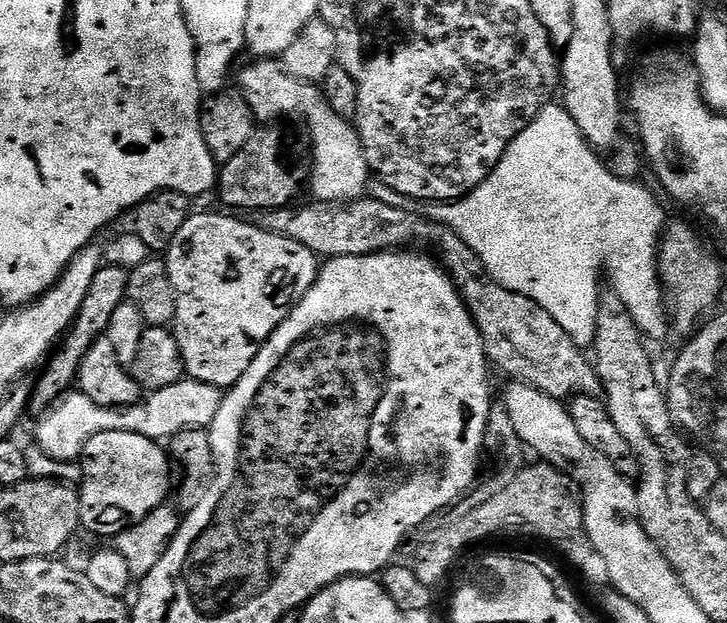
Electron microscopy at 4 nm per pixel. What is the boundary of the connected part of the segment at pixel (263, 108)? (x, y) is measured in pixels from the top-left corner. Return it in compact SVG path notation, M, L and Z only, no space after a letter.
M260 58L240 72L238 91L244 95L257 121L276 122L279 116L301 120L308 127L310 144L311 199L326 204L343 204L346 200L361 199L370 188L370 169L360 135L345 117L334 114L330 102L315 84L307 84L290 75L276 58Z

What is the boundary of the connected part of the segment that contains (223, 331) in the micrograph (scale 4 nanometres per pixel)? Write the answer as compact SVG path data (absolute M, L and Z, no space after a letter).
M197 211L195 214L189 216L188 220L182 226L182 230L178 230L174 242L170 242L166 253L170 286L176 295L176 313L172 319L170 331L176 336L178 350L182 354L185 373L191 379L198 382L206 382L215 388L227 390L236 385L238 378L242 378L242 374L246 374L246 370L250 370L250 362L254 362L258 350L262 350L262 346L270 338L270 334L274 334L274 330L278 330L278 326L290 315L292 309L296 307L297 302L307 294L310 286L314 286L316 277L320 274L322 264L313 252L306 250L306 246L302 246L302 242L294 242L294 238L286 238L282 234L267 232L265 228L260 227L259 223L252 222L252 224L247 224L244 220L235 220L232 217L235 215L232 214L219 216L216 212L199 212Z

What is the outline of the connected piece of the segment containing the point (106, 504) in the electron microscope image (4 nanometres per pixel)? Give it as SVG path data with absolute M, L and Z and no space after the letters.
M110 430L102 434L94 434L94 438L86 442L79 464L80 472L84 475L80 484L78 483L80 523L85 533L88 531L96 536L114 538L119 532L124 532L130 526L142 522L146 514L150 514L158 505L169 499L168 468L170 469L170 461L167 451L157 441L137 432Z

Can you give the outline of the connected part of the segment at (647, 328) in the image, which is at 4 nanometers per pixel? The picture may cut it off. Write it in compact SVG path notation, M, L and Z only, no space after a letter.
M550 102L528 123L526 130L522 130L522 134L518 134L518 138L514 138L514 142L504 151L504 157L498 162L498 166L490 174L490 178L486 178L486 182L479 184L471 194L464 196L460 202L436 202L431 205L432 212L430 211L431 219L445 224L447 228L452 228L462 238L462 242L466 242L466 246L470 246L470 250L474 250L474 254L478 254L478 258L486 266L492 279L498 281L502 286L506 286L506 290L514 290L518 294L538 302L538 306L542 306L542 310L546 310L546 314L550 314L550 318L554 318L554 322L558 322L558 326L562 326L562 330L566 330L566 334L570 334L570 338L574 338L576 345L585 350L591 349L596 333L596 315L600 312L602 299L600 271L603 268L608 271L608 276L612 279L611 291L624 303L630 318L639 326L645 337L660 336L667 328L670 328L669 321L666 319L666 296L662 291L658 267L660 241L666 227L664 208L656 201L655 194L647 192L640 182L618 178L612 172L611 167L605 161L603 164L595 155L599 156L578 130L568 109L559 103Z

